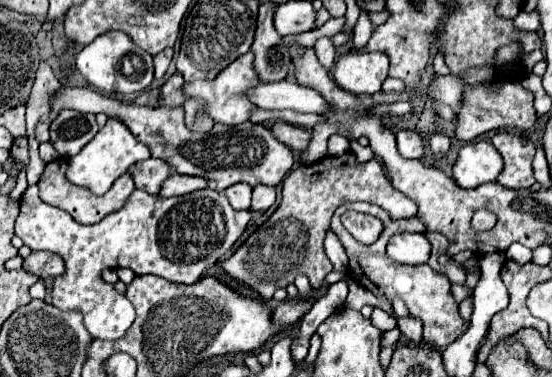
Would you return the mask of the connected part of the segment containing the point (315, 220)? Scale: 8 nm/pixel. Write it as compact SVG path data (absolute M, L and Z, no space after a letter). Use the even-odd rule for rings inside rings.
M347 154L343 160L325 158L311 166L299 166L283 180L281 206L265 222L265 226L251 234L249 240L229 260L219 264L221 270L259 292L263 300L271 300L275 288L287 288L287 284L291 284L297 274L305 274L311 286L321 290L325 276L333 270L323 250L323 238L329 230L331 216L337 206L355 200L365 200L385 208L393 220L417 216L417 204L391 186L379 160L357 164L355 156L351 154Z

